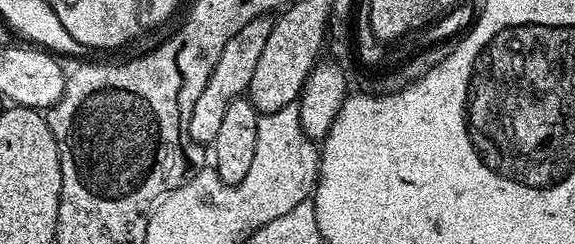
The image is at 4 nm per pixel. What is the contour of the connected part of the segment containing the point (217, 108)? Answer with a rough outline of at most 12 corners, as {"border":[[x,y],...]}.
{"border":[[274,19],[227,44],[187,110],[187,134],[211,144],[227,104],[251,84]]}

